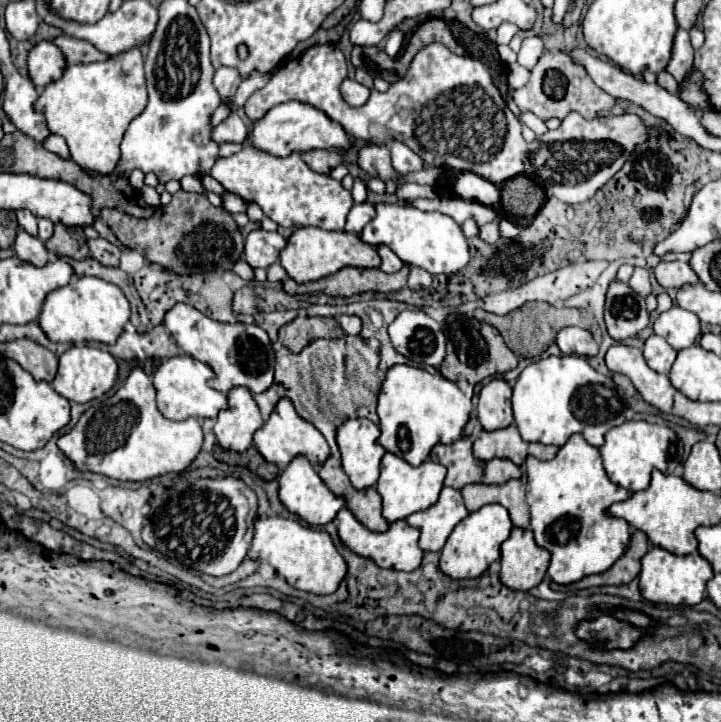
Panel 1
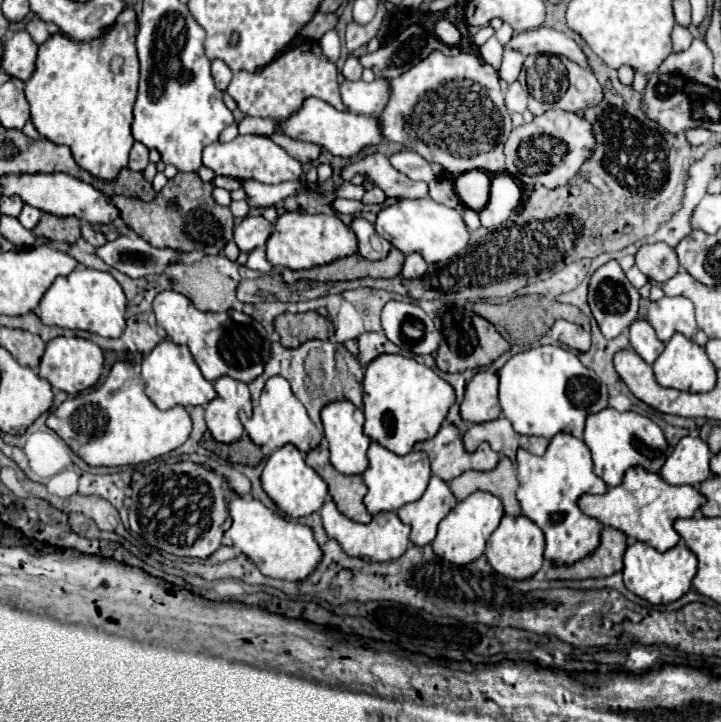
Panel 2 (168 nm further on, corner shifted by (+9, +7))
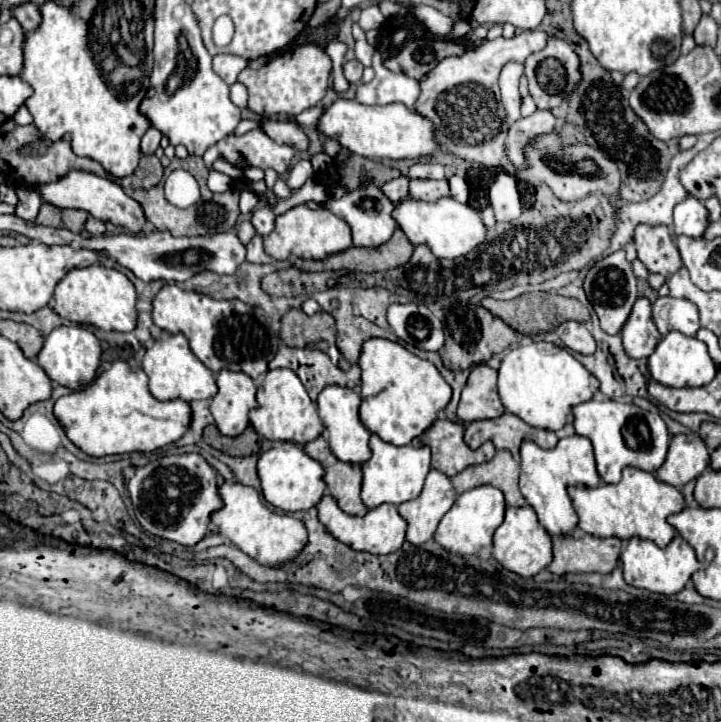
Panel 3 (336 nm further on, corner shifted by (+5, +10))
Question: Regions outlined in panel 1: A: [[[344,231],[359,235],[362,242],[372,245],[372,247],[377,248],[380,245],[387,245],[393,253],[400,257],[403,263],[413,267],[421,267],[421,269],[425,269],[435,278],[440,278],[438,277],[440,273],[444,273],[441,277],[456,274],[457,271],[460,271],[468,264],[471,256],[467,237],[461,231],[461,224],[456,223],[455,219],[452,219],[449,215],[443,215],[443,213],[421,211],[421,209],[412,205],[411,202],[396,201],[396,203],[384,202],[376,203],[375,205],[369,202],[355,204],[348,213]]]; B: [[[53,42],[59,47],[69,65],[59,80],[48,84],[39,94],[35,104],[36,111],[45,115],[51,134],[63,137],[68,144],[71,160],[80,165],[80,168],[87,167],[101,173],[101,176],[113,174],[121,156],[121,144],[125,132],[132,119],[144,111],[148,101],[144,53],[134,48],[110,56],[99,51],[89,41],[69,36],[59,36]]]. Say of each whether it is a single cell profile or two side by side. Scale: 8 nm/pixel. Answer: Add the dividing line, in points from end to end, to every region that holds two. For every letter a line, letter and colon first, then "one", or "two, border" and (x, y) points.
A: two, border (374, 205), (375, 214), (359, 234)
B: two, border (111, 57), (101, 61), (69, 64)

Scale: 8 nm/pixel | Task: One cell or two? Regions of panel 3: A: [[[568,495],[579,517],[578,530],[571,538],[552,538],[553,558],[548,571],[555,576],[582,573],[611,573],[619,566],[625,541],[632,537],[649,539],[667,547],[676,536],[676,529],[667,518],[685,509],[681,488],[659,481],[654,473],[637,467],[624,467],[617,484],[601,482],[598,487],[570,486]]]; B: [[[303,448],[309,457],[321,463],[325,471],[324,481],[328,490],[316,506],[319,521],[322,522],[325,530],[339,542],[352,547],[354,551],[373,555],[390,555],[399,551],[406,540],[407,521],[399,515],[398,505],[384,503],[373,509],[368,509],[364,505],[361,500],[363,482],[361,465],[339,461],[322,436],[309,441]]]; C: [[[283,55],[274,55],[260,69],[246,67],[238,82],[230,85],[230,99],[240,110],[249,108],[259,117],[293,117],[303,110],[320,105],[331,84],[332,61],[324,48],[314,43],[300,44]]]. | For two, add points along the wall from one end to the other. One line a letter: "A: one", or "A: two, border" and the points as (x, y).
A: two, border (578, 530), (581, 529), (597, 536), (618, 536), (624, 541)
B: two, border (327, 493), (349, 514), (360, 516), (368, 509)
C: two, border (238, 82), (247, 91), (248, 106)

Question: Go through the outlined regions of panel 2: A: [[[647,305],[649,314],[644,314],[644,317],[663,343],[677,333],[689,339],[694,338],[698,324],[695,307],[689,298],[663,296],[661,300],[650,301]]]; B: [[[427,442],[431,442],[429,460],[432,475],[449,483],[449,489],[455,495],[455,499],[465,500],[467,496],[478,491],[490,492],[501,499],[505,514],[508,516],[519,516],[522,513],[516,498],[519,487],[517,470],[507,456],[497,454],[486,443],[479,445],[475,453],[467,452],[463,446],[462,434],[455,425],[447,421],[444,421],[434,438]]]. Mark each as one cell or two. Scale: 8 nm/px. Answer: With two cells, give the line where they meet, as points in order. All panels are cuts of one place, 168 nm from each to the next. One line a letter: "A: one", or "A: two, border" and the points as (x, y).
A: one
B: two, border (500, 455), (498, 461), (491, 469), (470, 469), (448, 482)

